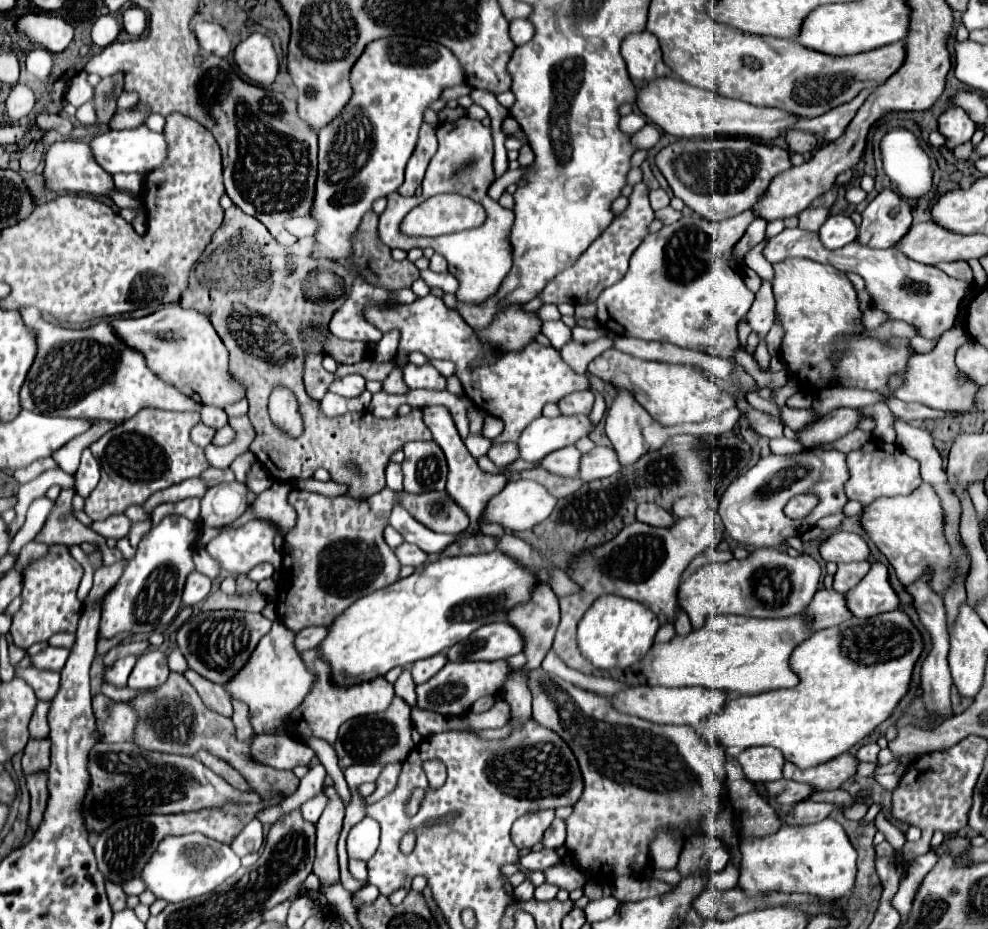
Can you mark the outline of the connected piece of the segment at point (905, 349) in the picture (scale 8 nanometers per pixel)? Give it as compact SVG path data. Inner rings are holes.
M787 258L773 264L773 268L775 312L779 314L779 320L785 328L779 356L789 366L791 374L795 374L797 378L803 376L803 384L807 390L819 391L825 386L837 386L837 382L841 382L841 386L867 388L889 394L889 376L901 372L905 368L905 360L909 360L909 356L913 354L913 350L907 346L907 340L891 338L885 344L873 338L859 338L851 342L841 342L841 334L865 336L857 294L849 278L833 266L809 258ZM835 350L843 352L839 362L829 360Z

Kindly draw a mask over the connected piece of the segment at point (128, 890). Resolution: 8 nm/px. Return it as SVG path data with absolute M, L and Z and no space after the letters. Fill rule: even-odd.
M131 878L131 880L121 882L121 888L123 888L125 894L135 894L135 896L139 896L139 894L145 890L145 886L141 884L139 878Z

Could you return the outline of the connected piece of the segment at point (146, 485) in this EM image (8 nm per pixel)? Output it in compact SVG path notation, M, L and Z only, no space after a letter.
M141 408L137 416L115 426L93 442L91 452L99 460L101 480L85 500L85 514L93 520L107 520L113 514L123 514L131 504L143 504L159 490L197 478L209 468L203 448L195 446L189 438L189 432L197 422L199 414L193 412Z

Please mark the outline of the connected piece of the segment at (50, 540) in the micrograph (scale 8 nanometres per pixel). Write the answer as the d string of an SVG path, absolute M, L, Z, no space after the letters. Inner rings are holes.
M61 490L49 518L45 520L43 528L35 536L35 542L43 542L49 546L51 544L73 546L73 544L83 544L83 542L105 544L103 536L97 536L97 532L89 530L73 516L73 506L71 506L73 494L75 494L73 490Z

